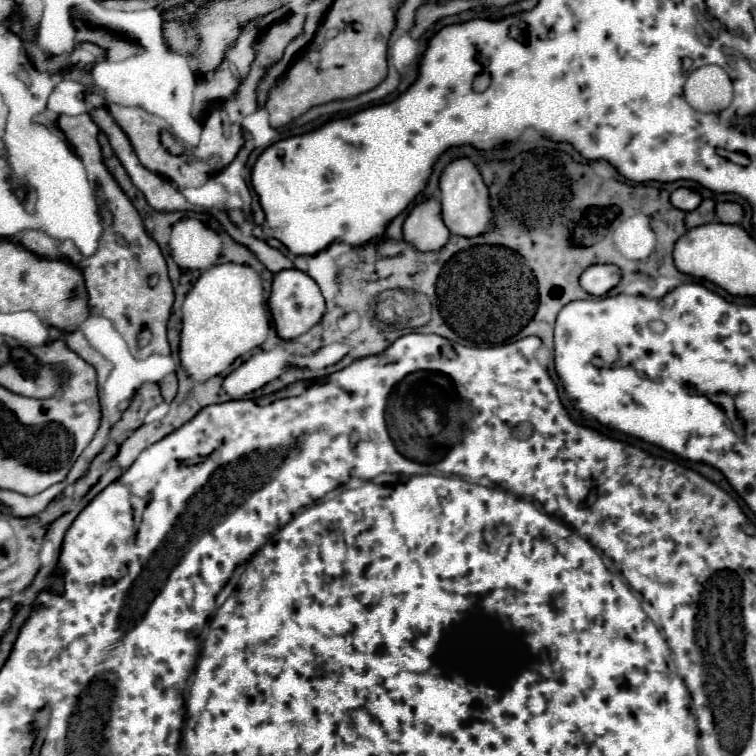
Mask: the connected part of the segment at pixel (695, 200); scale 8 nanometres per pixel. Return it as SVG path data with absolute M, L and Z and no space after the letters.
M678 188L670 194L670 202L678 208L678 210L684 210L684 212L690 212L690 210L696 210L702 202L702 196L690 188Z

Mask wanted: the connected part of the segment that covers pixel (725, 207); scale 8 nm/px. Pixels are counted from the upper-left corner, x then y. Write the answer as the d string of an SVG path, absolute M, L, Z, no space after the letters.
M722 202L716 206L716 216L724 224L738 224L742 220L742 208L734 202Z

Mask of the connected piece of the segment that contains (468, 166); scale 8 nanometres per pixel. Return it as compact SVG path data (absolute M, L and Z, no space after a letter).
M458 158L448 164L440 176L440 190L442 190L442 218L448 230L456 236L480 236L482 232L490 230L490 194L486 192L486 184L476 170L476 166L468 158Z

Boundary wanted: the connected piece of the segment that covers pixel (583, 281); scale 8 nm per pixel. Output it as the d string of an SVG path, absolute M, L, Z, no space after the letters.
M604 264L604 266L588 266L580 276L580 286L592 294L592 296L604 296L610 288L614 288L620 282L620 270L618 266Z

